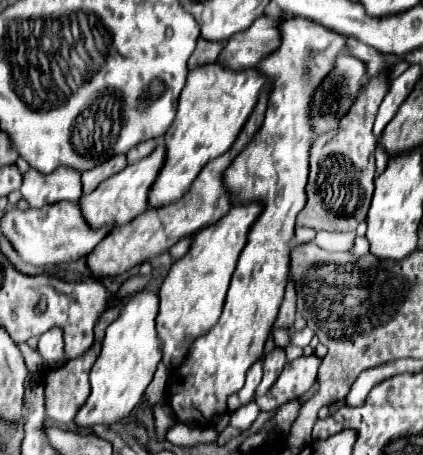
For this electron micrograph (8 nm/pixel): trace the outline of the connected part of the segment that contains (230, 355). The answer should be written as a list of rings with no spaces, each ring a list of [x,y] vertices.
[[[287,16],[279,18],[279,34],[281,44],[275,52],[267,54],[259,64],[257,72],[265,78],[269,84],[269,102],[267,112],[261,128],[255,132],[251,142],[241,150],[241,154],[235,156],[235,160],[229,164],[229,168],[223,172],[223,186],[229,192],[231,204],[247,204],[257,202],[263,206],[259,218],[253,222],[249,230],[247,244],[239,256],[237,268],[231,278],[231,286],[227,292],[227,300],[223,306],[223,314],[219,322],[203,336],[199,336],[191,348],[187,360],[173,372],[171,384],[169,384],[169,406],[173,408],[179,422],[197,422],[201,426],[209,426],[213,416],[217,412],[227,410],[227,396],[233,392],[239,392],[245,384],[245,372],[249,366],[261,358],[265,340],[271,332],[271,326],[277,318],[285,286],[289,280],[289,266],[291,266],[291,240],[295,236],[295,218],[301,212],[303,204],[307,202],[305,186],[309,176],[309,152],[315,138],[313,130],[313,96],[323,82],[323,78],[331,72],[333,62],[337,60],[339,52],[345,50],[345,36],[331,32],[325,26],[319,26],[313,20],[301,18],[301,16]]]

